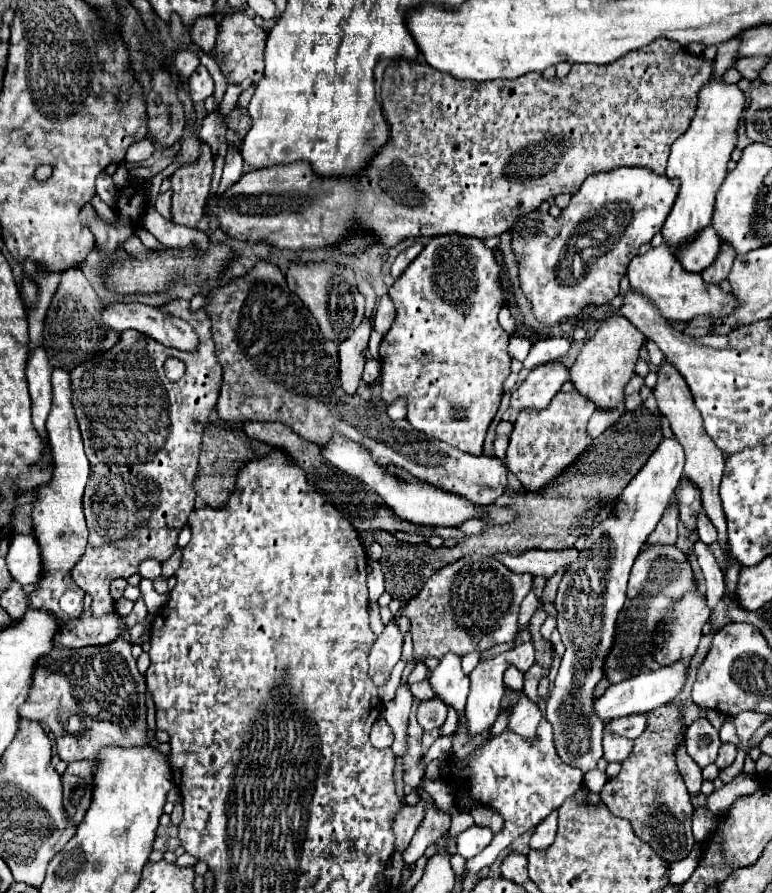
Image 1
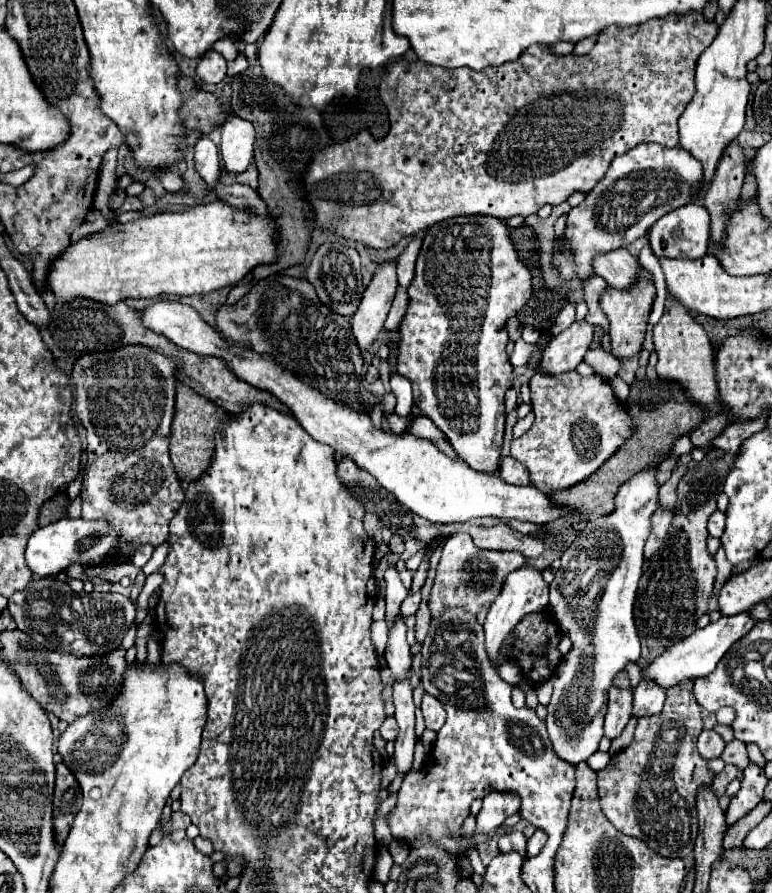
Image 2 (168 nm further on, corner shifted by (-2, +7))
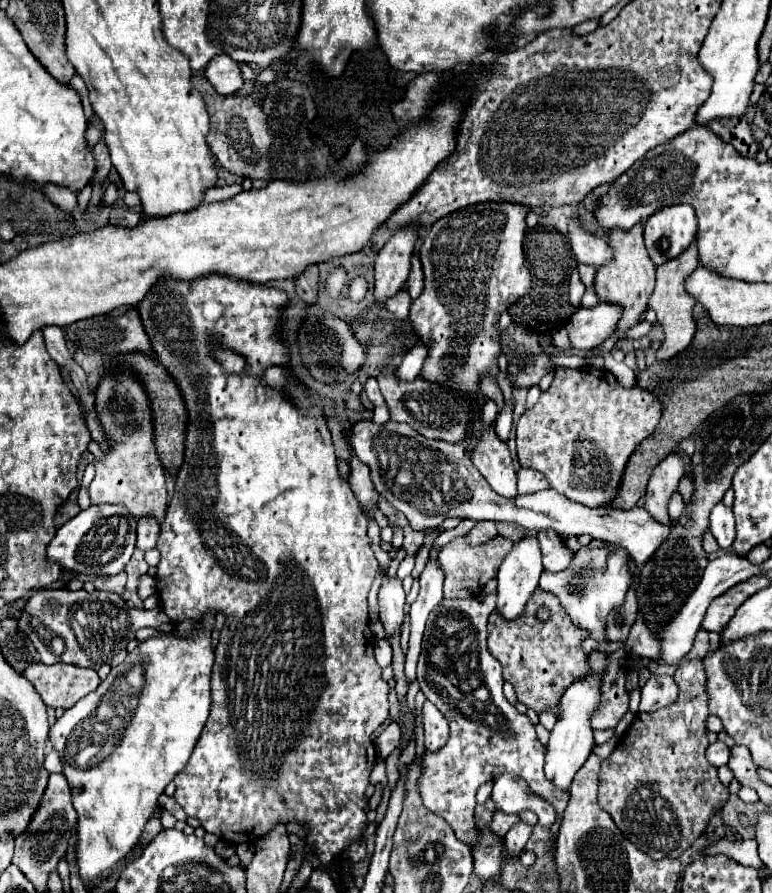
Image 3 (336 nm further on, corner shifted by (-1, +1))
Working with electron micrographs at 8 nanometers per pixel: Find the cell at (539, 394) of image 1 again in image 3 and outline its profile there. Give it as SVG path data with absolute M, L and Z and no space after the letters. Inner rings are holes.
M607 301L597 303L595 307L579 307L569 319L569 339L571 345L579 351L593 349L609 339L619 323L623 309Z

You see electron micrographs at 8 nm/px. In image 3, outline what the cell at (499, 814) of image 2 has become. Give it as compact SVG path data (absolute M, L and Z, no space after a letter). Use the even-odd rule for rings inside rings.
M505 773L503 777L495 779L495 787L493 787L493 795L491 799L495 801L497 809L505 811L505 813L519 813L521 809L531 809L537 813L541 825L551 827L555 823L555 809L551 809L551 805L547 805L547 801L535 797L535 793L531 793L529 785L515 777L513 773Z

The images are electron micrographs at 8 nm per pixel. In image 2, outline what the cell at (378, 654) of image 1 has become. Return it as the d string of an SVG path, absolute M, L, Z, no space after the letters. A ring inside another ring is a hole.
M390 567L384 575L386 579L386 623L388 627L394 627L396 619L400 617L400 605L408 597L408 589L402 585L400 575L396 573L396 567Z

